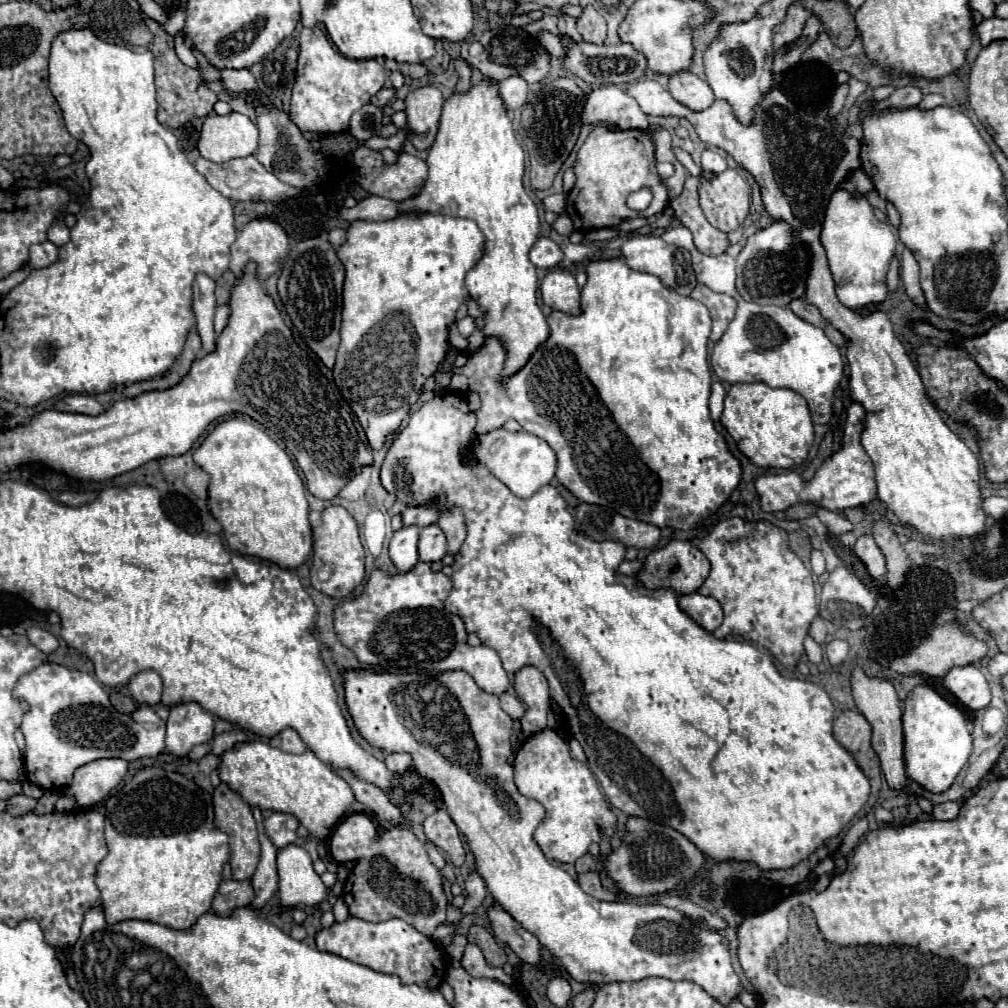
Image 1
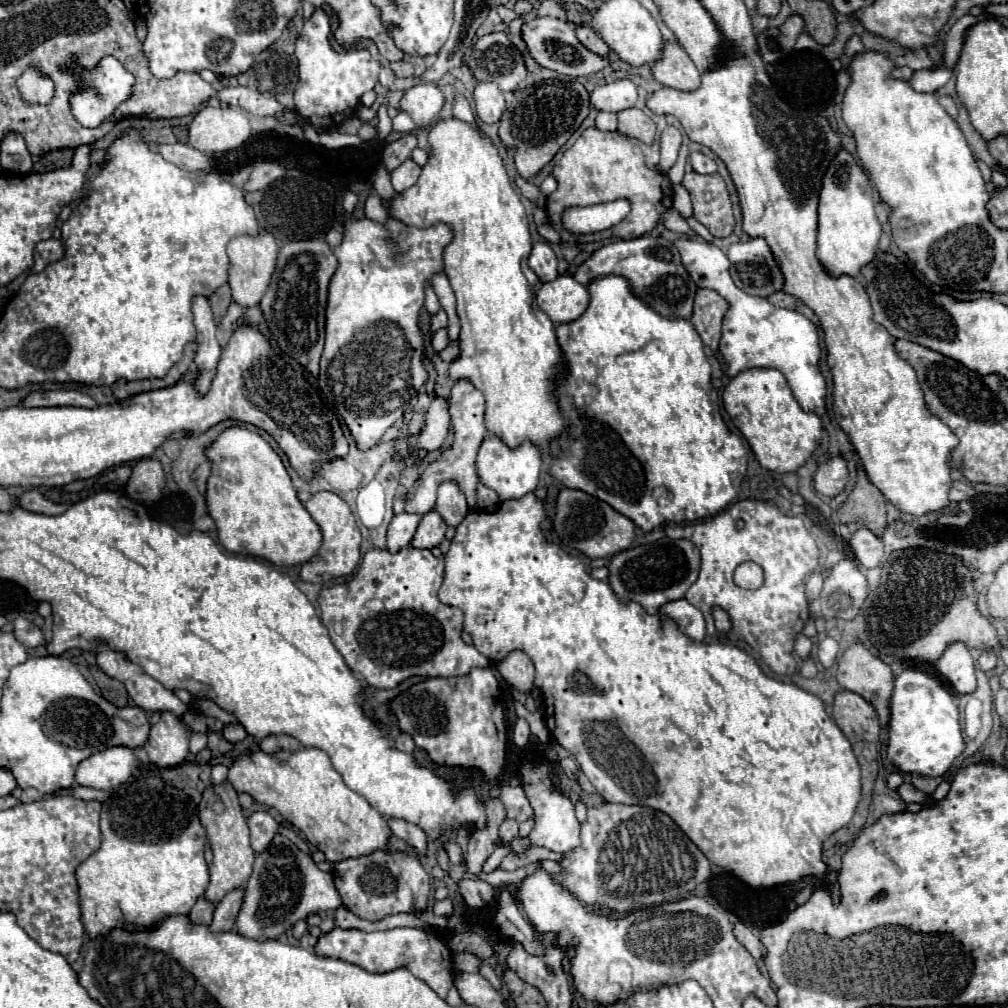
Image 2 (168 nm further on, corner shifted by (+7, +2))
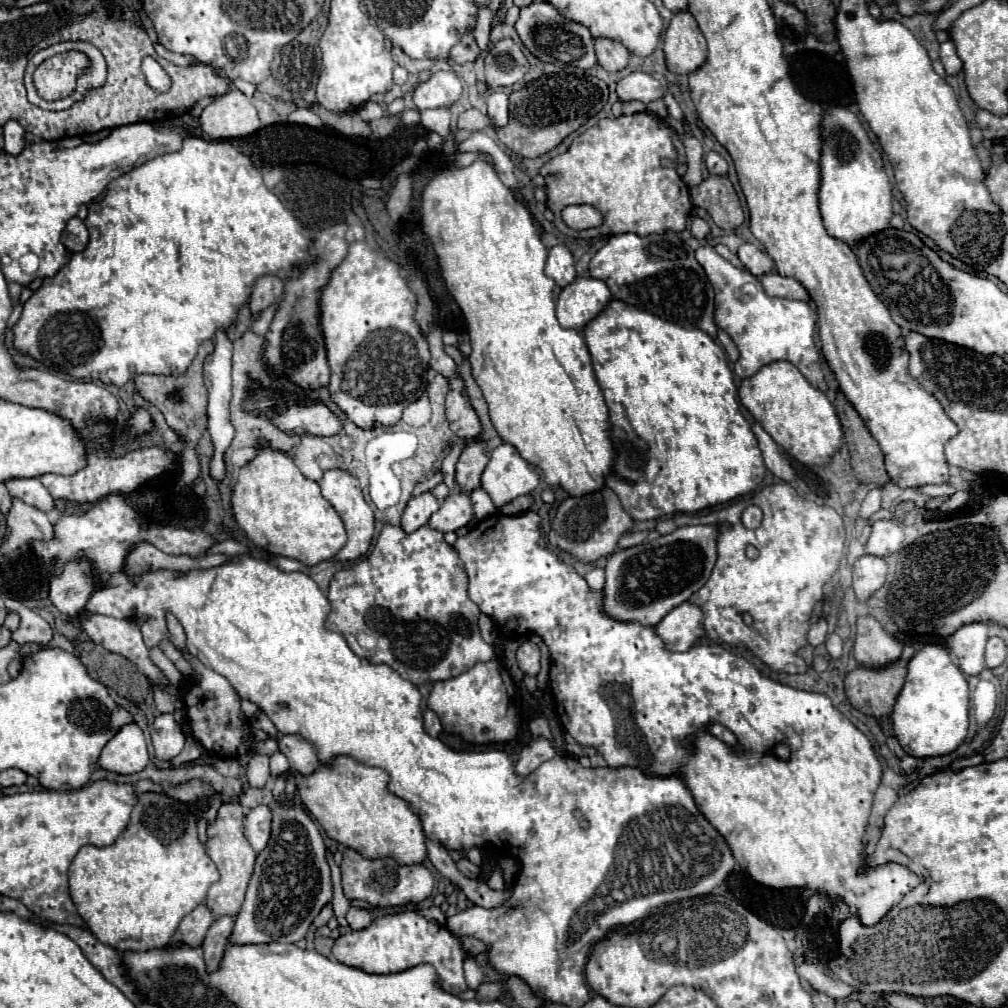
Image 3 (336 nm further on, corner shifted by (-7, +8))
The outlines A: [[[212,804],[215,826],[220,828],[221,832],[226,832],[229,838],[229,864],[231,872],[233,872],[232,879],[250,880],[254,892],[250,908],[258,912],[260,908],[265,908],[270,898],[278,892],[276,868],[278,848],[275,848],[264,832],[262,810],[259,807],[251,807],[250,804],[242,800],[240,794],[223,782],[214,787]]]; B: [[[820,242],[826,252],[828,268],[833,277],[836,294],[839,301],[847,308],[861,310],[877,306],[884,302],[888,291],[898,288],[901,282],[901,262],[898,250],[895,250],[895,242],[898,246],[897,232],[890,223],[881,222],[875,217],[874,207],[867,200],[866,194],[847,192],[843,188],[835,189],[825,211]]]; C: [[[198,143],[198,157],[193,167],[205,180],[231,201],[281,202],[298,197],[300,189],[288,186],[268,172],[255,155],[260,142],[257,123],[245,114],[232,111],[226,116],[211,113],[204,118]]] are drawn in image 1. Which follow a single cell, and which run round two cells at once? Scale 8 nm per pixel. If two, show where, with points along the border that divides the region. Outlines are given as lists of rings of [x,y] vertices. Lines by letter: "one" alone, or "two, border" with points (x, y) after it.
A: two, border (252, 807), (251, 813), (257, 826), (259, 857), (250, 879)
B: two, border (897, 254), (890, 260), (885, 276), (885, 284), (888, 290)
C: two, border (254, 154), (231, 157), (220, 162), (211, 161), (199, 155)

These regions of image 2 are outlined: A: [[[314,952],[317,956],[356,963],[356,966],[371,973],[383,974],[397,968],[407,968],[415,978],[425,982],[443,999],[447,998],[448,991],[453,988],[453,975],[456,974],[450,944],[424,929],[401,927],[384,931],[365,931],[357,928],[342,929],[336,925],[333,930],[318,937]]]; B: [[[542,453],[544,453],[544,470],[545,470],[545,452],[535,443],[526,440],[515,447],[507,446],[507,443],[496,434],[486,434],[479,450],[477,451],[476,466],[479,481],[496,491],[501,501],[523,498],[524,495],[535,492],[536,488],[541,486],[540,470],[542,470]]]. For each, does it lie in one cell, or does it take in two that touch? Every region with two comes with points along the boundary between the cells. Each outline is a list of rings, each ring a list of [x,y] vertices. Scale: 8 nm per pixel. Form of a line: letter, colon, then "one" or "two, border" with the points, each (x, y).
A: one
B: one

